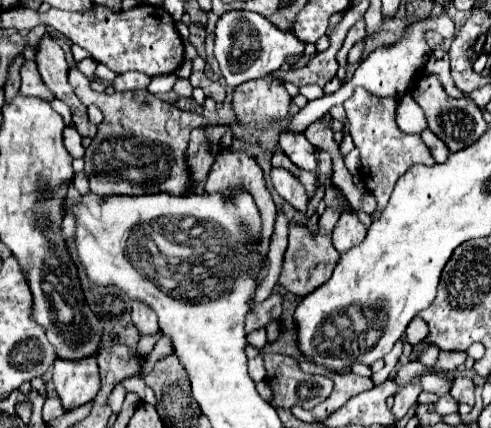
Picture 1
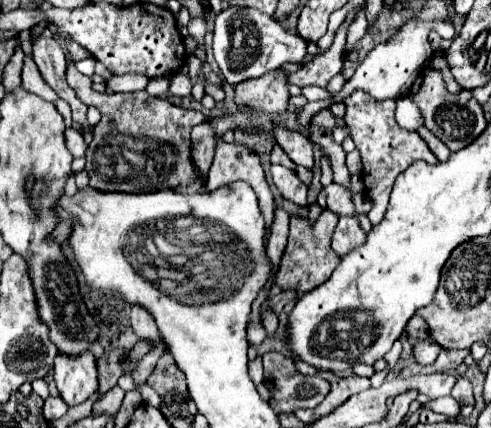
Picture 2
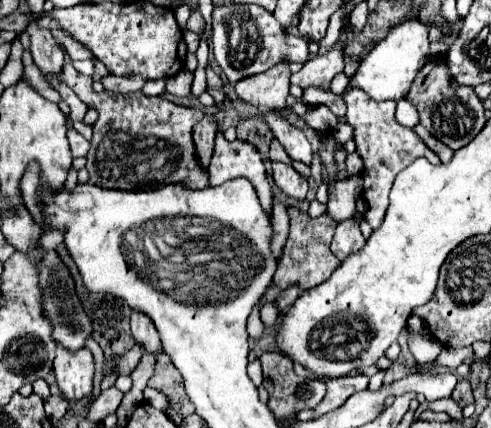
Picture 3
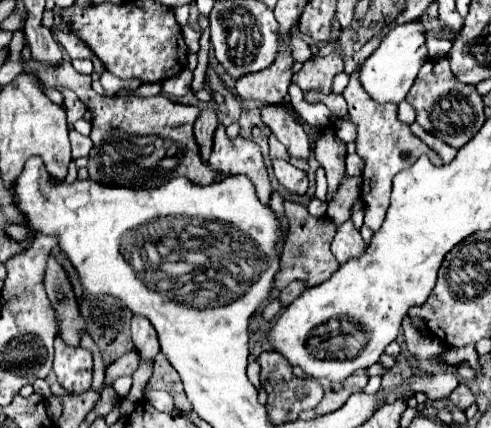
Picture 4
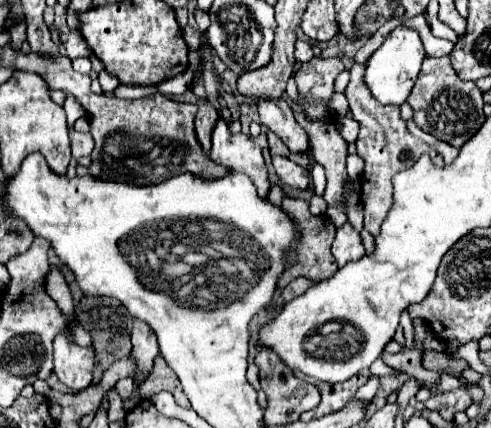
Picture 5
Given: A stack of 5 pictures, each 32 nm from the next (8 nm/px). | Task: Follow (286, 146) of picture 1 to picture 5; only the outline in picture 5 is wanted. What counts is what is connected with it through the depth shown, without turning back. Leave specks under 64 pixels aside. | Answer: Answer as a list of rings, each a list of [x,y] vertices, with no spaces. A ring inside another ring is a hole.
[[[280,98],[280,100],[264,100],[264,104],[258,102],[258,112],[260,112],[260,122],[268,126],[288,148],[290,152],[308,152],[308,134],[304,128],[294,120],[290,104]]]

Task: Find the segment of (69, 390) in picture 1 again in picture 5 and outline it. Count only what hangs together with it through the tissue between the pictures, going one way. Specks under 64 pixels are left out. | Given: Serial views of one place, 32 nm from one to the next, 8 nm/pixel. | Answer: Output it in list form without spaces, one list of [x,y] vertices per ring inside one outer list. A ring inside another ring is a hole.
[[[64,332],[54,338],[54,372],[70,390],[86,390],[92,384],[94,350],[72,344]]]

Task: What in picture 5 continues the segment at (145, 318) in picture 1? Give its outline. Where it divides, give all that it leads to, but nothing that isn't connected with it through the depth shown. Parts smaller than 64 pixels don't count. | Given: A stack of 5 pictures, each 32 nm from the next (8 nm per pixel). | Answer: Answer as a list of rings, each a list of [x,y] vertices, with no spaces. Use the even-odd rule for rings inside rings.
[[[134,320],[132,324],[132,356],[138,364],[138,372],[150,372],[152,362],[158,356],[158,342],[154,332],[144,320]]]

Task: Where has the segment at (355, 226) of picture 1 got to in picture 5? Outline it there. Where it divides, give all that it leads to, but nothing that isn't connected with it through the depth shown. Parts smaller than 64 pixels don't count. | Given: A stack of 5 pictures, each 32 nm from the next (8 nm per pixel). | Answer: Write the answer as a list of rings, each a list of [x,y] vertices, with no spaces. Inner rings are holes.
[[[346,222],[344,226],[338,228],[334,244],[332,244],[332,254],[338,262],[338,266],[344,266],[350,260],[358,260],[360,256],[364,256],[364,244],[360,234],[352,228],[350,222]]]

